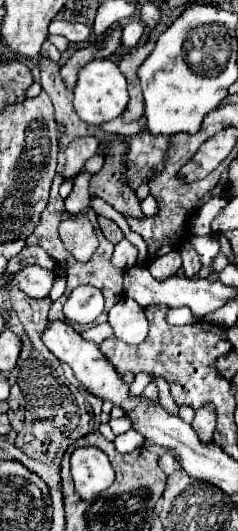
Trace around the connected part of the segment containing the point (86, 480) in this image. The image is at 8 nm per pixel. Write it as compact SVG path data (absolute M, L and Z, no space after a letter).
M77 447L71 453L71 477L77 495L87 501L111 487L115 473L107 455L101 449Z

